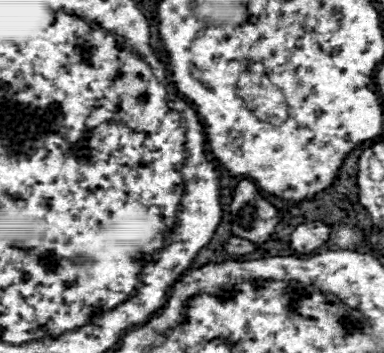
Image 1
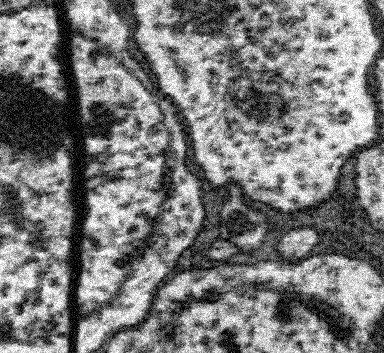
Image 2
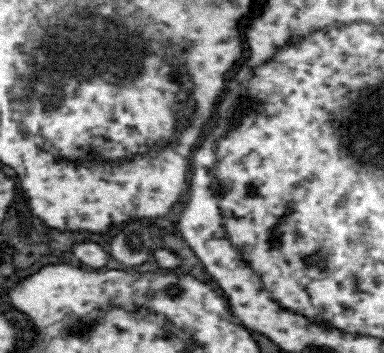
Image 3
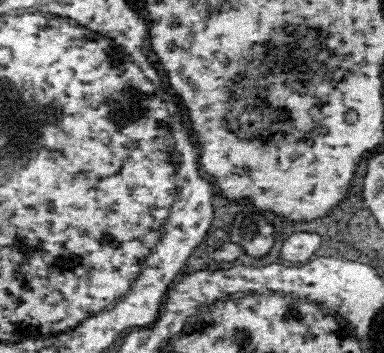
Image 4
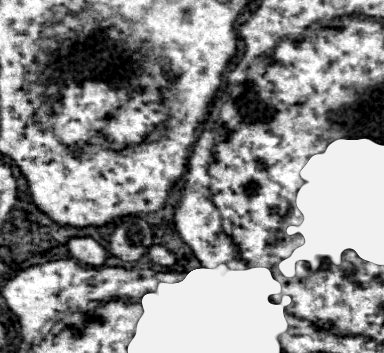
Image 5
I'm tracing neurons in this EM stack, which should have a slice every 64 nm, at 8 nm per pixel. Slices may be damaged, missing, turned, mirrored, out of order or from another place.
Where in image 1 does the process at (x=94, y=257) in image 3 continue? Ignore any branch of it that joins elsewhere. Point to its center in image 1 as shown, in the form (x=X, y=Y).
(x=306, y=238)

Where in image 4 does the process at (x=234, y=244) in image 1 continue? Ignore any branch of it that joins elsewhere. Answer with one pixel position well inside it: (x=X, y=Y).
(x=229, y=252)

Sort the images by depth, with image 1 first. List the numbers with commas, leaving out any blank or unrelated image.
1, 2, 4, 5, 3

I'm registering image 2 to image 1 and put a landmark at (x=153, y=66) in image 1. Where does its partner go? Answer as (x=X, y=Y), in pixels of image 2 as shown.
(x=137, y=68)

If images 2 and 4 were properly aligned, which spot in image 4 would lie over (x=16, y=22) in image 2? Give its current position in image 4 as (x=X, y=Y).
(x=0, y=24)

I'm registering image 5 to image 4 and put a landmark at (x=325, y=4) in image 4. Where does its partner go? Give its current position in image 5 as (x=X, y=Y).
(x=58, y=4)

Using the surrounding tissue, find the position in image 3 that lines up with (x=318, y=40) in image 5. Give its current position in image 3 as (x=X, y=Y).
(x=318, y=40)

